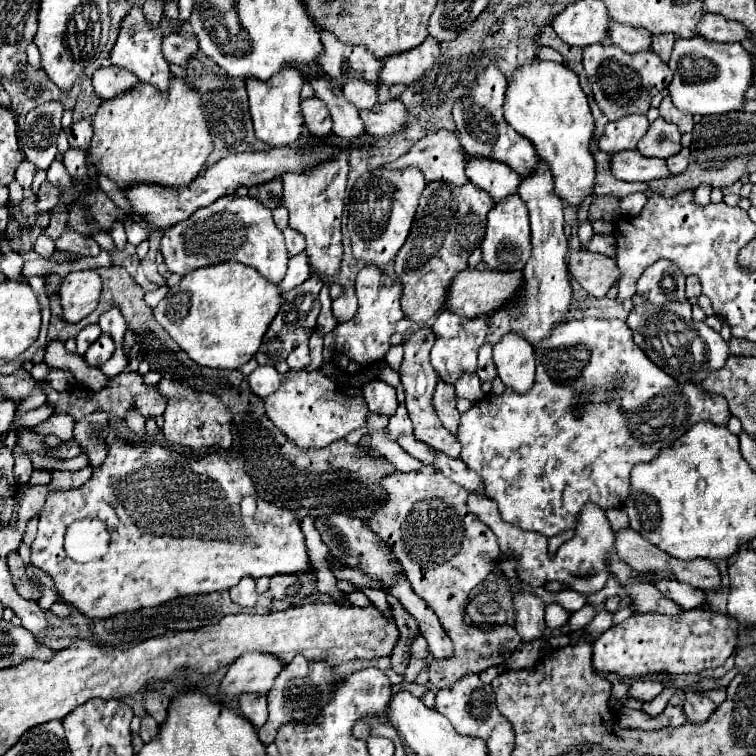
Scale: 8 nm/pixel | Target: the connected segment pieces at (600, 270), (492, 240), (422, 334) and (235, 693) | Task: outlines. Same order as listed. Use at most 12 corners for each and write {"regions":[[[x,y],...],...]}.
{"regions":[[[574,251],[570,275],[594,297],[620,279],[600,253]],[[518,195],[488,213],[482,259],[522,271],[530,257],[528,209]],[[428,325],[410,331],[400,379],[414,437],[458,457],[460,443],[434,413]],[[242,655],[220,683],[224,697],[266,693],[282,663]]]}

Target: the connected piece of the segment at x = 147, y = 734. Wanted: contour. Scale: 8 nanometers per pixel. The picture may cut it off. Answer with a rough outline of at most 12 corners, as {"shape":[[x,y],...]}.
{"shape":[[150,715],[142,719],[140,737],[144,743],[154,741],[160,731]]}

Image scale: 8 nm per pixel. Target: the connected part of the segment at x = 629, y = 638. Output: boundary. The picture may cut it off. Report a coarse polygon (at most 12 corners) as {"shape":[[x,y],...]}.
{"shape":[[634,613],[590,639],[600,675],[700,673],[738,625],[724,613]]}

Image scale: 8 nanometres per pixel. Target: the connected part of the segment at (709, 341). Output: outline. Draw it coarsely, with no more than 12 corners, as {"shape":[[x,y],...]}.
{"shape":[[632,301],[634,343],[678,383],[724,367],[728,343],[688,301]]}

